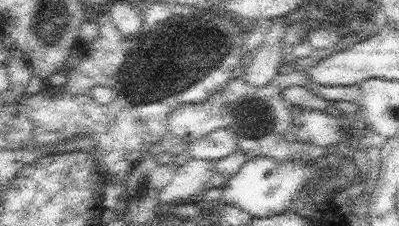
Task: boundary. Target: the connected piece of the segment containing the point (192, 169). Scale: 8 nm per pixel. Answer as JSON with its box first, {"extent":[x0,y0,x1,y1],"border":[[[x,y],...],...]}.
{"extent":[160,159,214,204],"border":[[[191,159],[177,167],[173,181],[164,187],[160,199],[164,204],[180,204],[201,201],[205,185],[211,181],[214,161]]]}

